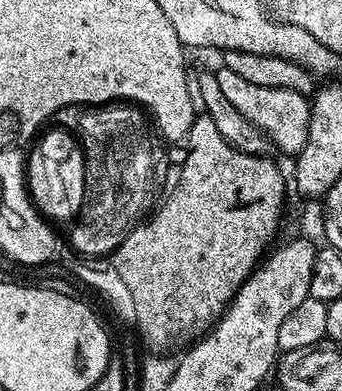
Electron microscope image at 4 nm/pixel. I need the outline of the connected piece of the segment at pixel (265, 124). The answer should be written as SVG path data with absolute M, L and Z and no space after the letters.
M223 66L217 67L214 73L223 95L243 118L267 135L277 149L289 152L289 157L292 158L299 156L306 146L306 134L310 130L312 113L309 97L305 93L274 86L253 86L251 82L245 82L239 74L234 74L234 70Z

